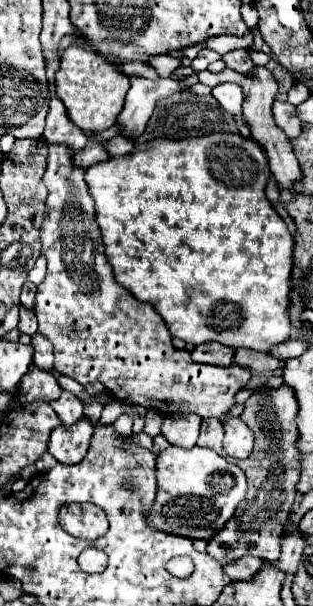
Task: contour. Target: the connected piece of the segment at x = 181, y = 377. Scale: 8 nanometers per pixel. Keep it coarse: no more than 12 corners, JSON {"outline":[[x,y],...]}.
{"outline":[[48,144],[38,334],[54,368],[218,418],[250,370],[176,350],[112,274],[84,170]]}

